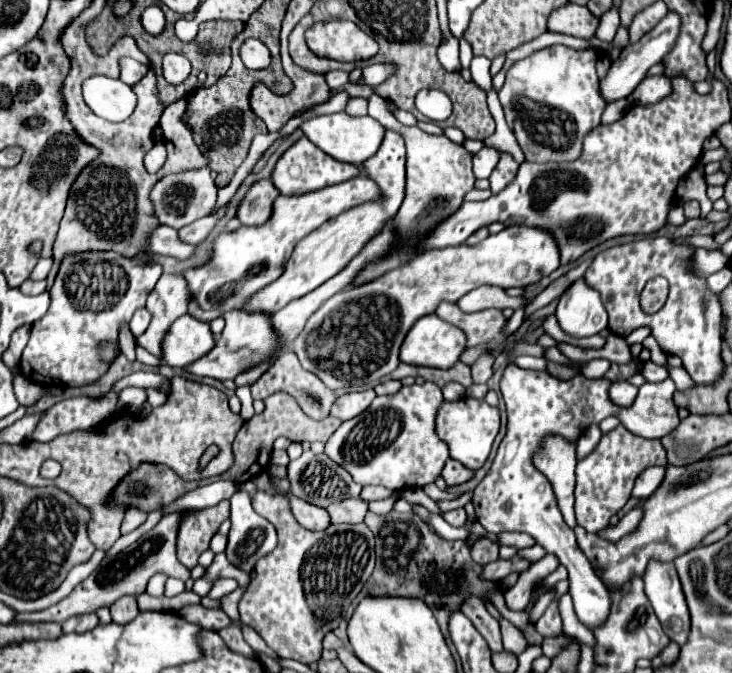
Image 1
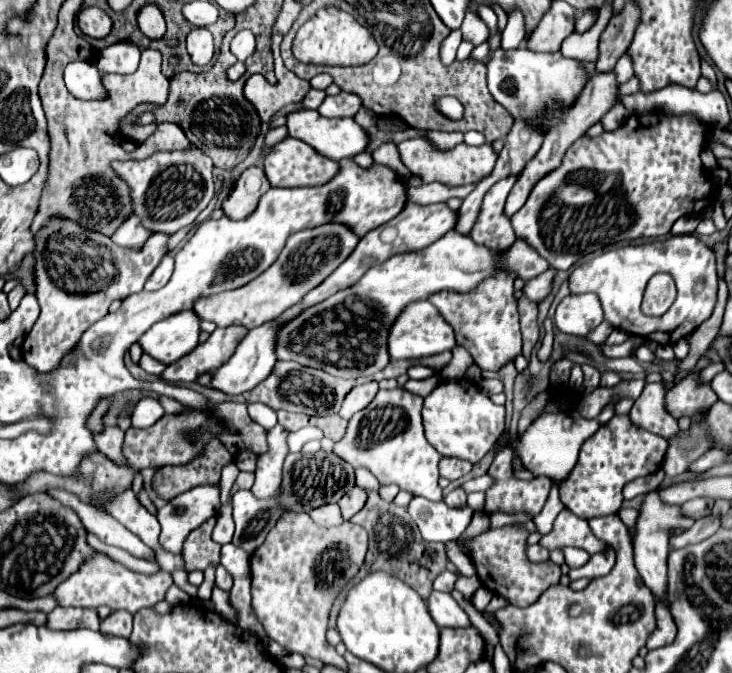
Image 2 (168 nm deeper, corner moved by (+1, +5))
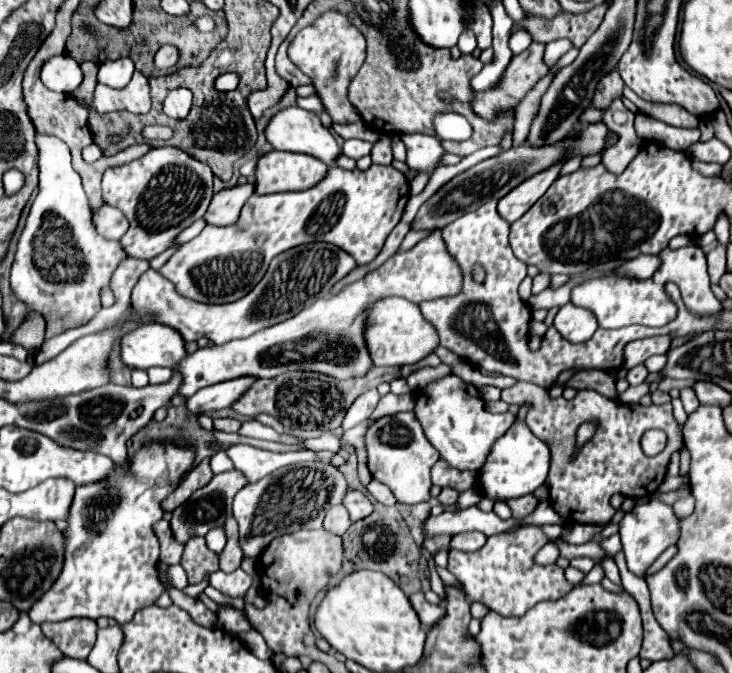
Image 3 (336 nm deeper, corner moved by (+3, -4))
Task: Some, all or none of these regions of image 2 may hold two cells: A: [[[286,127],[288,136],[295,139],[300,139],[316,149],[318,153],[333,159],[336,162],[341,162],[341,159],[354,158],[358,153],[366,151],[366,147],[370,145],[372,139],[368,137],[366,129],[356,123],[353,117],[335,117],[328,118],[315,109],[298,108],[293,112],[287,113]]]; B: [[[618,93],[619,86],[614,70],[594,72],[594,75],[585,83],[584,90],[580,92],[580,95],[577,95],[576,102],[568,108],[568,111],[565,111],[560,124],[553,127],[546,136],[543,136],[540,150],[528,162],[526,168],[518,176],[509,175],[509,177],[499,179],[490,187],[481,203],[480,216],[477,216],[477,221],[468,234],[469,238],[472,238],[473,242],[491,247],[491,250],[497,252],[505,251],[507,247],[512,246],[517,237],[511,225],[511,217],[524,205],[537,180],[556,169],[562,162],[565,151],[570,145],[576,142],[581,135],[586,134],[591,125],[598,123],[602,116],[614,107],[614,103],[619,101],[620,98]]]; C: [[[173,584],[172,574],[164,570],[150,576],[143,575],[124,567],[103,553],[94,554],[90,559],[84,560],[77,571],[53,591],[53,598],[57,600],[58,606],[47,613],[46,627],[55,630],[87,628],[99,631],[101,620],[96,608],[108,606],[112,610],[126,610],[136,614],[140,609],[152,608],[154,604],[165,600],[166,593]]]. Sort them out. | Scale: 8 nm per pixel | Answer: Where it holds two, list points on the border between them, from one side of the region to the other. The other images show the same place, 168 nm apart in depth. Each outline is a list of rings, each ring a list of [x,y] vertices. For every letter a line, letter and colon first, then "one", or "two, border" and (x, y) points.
A: one
B: two, border (517, 176), (503, 206), (503, 212), (510, 218)
C: two, border (58, 606), (90, 607), (95, 609)

